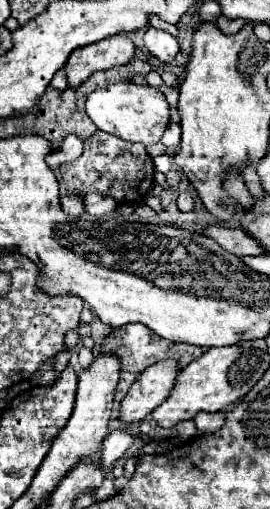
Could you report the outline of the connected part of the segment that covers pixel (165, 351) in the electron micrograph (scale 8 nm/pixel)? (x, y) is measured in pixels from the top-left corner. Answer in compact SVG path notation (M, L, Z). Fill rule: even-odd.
M140 323L124 325L124 327L112 331L112 333L106 337L106 341L102 343L100 349L102 349L104 353L114 353L114 355L118 355L120 361L122 361L122 371L120 371L120 381L118 381L118 387L116 387L114 401L122 401L122 399L124 399L124 395L126 395L128 389L130 389L130 385L140 377L140 373L142 373L146 367L150 367L150 365L154 365L154 363L158 363L158 361L162 361L162 359L168 359L168 357L180 359L180 361L182 361L182 367L184 367L184 365L188 365L190 361L194 361L194 359L198 359L198 357L202 355L202 349L200 349L200 347L188 345L188 343L164 341L162 337L158 337L156 333L152 333L148 327L144 327L144 325L140 325Z

